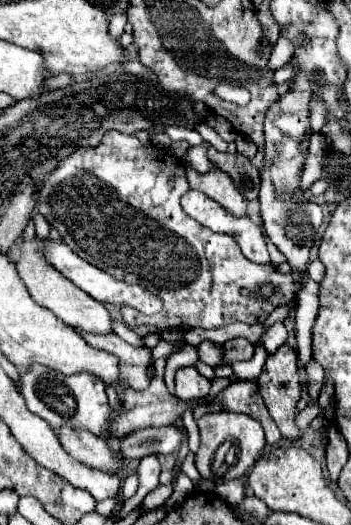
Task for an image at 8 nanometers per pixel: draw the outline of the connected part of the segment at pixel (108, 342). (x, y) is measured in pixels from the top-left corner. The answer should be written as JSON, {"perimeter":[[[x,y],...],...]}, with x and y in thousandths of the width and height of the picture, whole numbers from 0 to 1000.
{"perimeter":[[[236,630],[225,634],[242,642],[254,661],[271,661],[282,669],[305,669],[339,680],[339,699],[350,710],[356,737],[402,741],[402,745],[425,737],[430,718],[419,714],[419,699],[425,699],[425,688],[436,688],[430,665],[373,661],[368,653],[339,646],[328,634],[305,634],[305,638],[265,638],[265,634],[236,634]]]}

